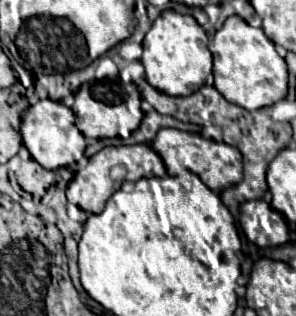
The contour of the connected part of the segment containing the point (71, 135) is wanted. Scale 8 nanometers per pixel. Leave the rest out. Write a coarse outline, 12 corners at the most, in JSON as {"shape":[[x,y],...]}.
{"shape":[[43,99],[21,117],[19,133],[45,169],[73,169],[85,137],[73,111]]}

